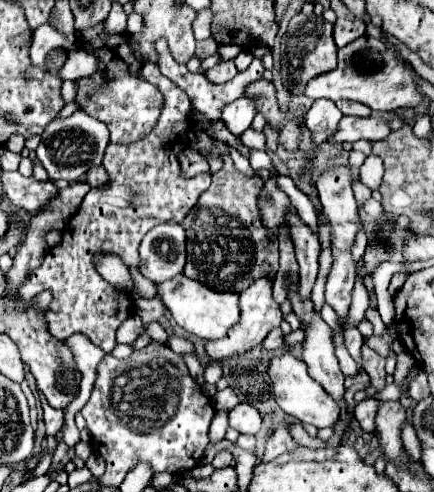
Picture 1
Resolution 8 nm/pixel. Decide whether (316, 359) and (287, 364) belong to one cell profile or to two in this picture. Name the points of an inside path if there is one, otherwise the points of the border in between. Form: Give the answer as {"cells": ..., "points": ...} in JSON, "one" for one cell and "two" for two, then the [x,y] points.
{"cells":"two","points":[[301,358],[302,362],[307,366],[308,374],[340,404],[340,421]]}

